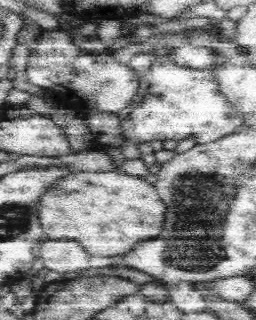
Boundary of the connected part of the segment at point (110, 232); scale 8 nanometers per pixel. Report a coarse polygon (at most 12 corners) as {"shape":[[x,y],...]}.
{"shape":[[66,173],[35,200],[42,233],[114,256],[157,236],[145,177]]}

